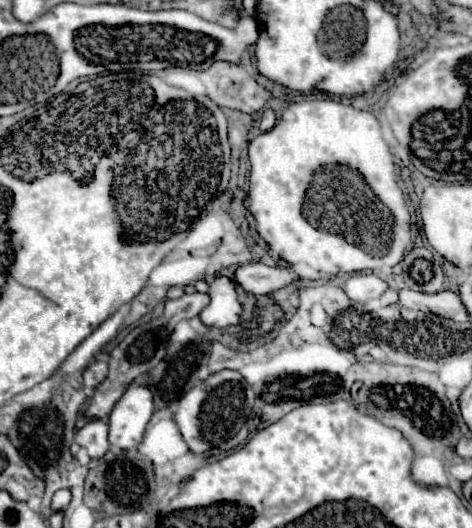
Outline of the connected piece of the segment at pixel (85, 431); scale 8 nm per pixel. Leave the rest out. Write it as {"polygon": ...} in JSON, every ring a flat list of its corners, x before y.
{"polygon":[[91,419,75,435,75,441,87,449,91,459,99,459,109,451,107,443,107,423,101,419]]}

